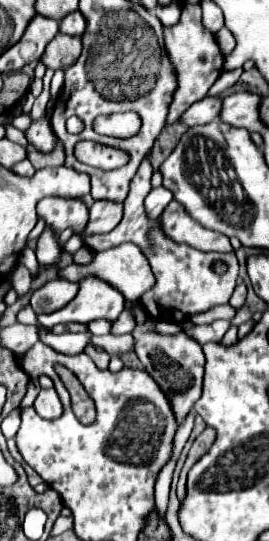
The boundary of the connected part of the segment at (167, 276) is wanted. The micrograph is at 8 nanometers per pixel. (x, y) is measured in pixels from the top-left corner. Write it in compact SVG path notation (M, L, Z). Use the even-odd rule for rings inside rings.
M148 153L144 157L144 161L140 163L140 169L136 171L136 175L130 181L130 191L128 191L128 197L124 201L124 217L122 217L120 225L112 233L88 237L86 247L90 247L92 251L104 251L108 247L116 247L116 245L126 243L126 241L136 243L146 253L146 257L150 259L150 267L152 267L154 277L156 277L156 285L148 293L144 293L144 297L142 297L142 307L146 309L146 313L150 317L182 323L194 313L202 313L202 311L212 309L216 305L228 303L228 299L230 299L230 295L236 287L238 261L236 261L234 253L230 253L230 255L204 253L204 251L196 251L188 245L178 245L172 239L164 237L160 221L148 219L146 211L144 211L144 197L152 189L152 185L150 185L152 171L154 169L150 165L150 153ZM216 261L226 263L228 271L216 273L214 271Z

